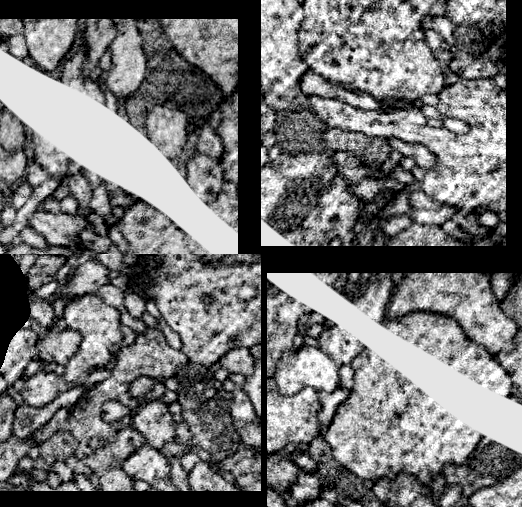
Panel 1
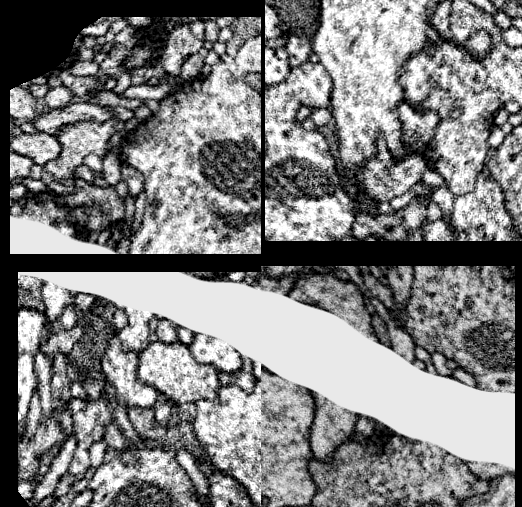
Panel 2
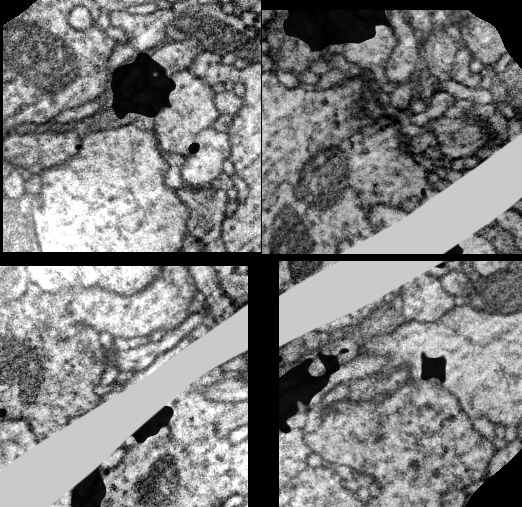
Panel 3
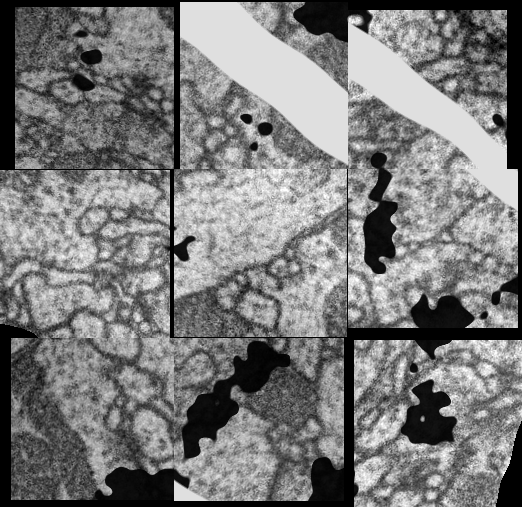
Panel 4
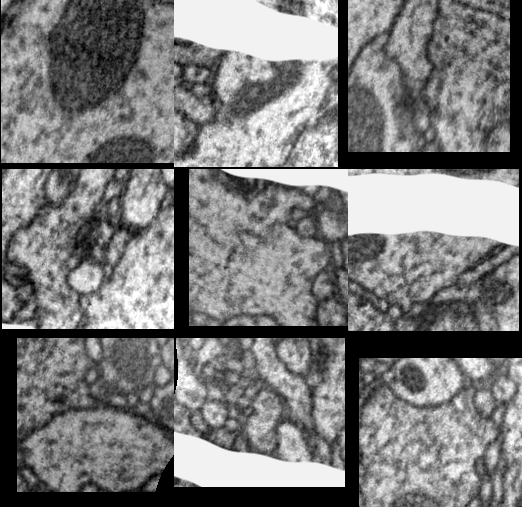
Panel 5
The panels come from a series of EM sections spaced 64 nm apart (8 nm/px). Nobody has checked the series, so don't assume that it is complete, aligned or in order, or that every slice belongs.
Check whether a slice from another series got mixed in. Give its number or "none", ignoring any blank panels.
5

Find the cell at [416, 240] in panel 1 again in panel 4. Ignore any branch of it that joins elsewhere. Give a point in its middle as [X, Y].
[420, 163]

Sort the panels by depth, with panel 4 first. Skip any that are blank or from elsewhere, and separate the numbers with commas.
4, 2, 3, 1

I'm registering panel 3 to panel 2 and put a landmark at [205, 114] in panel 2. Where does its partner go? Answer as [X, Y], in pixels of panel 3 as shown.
[378, 151]

